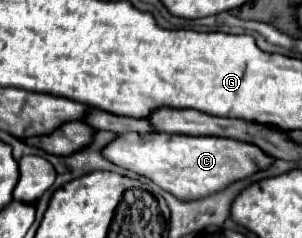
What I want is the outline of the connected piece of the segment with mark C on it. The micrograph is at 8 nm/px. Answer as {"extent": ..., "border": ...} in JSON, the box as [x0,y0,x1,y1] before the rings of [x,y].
{"extent":[103,133,271,199],"border":[[[125,133],[117,135],[105,149],[103,157],[117,167],[149,177],[161,189],[175,197],[201,199],[209,193],[221,191],[231,181],[253,175],[265,169],[271,159],[257,145],[229,139],[229,137],[195,137],[195,135],[169,135],[169,133]]]}

